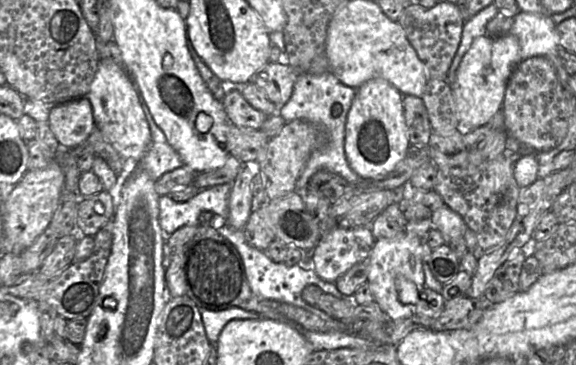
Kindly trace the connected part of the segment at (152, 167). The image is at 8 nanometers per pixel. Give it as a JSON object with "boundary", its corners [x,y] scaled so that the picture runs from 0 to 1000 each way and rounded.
{"boundary":[[[240,233],[234,247],[262,359],[262,397],[241,438],[241,455],[271,496],[286,474],[319,452],[309,416],[293,395],[285,362],[271,340]]]}

